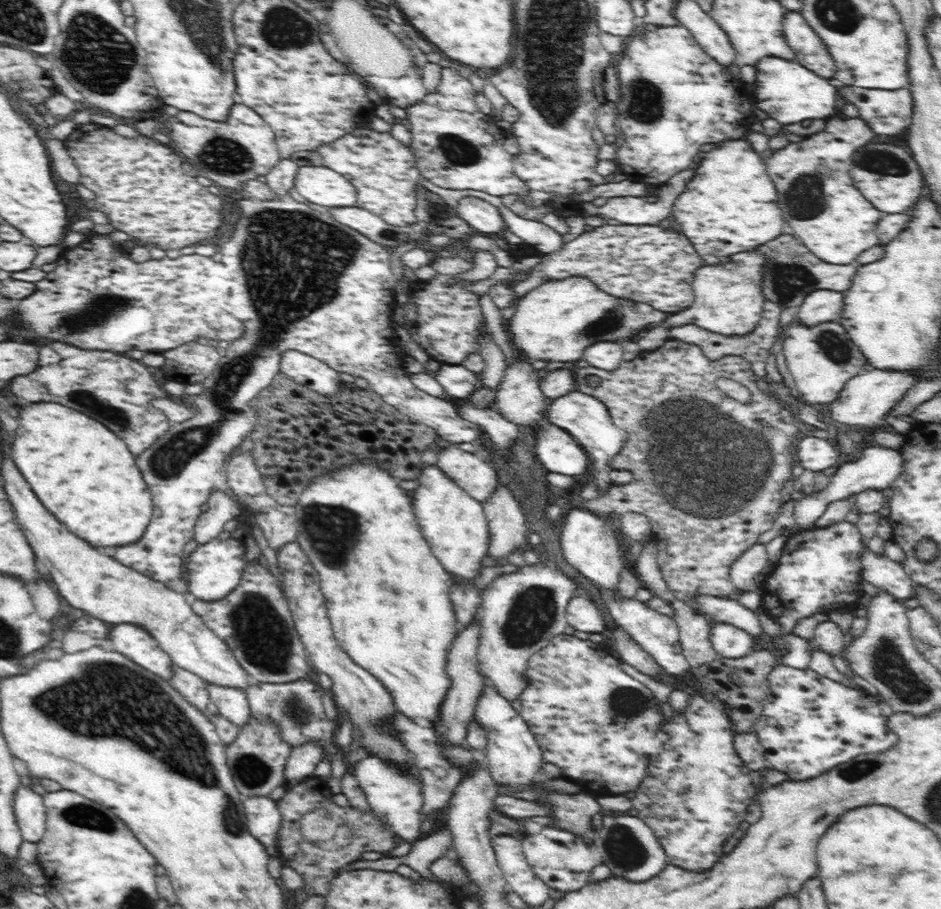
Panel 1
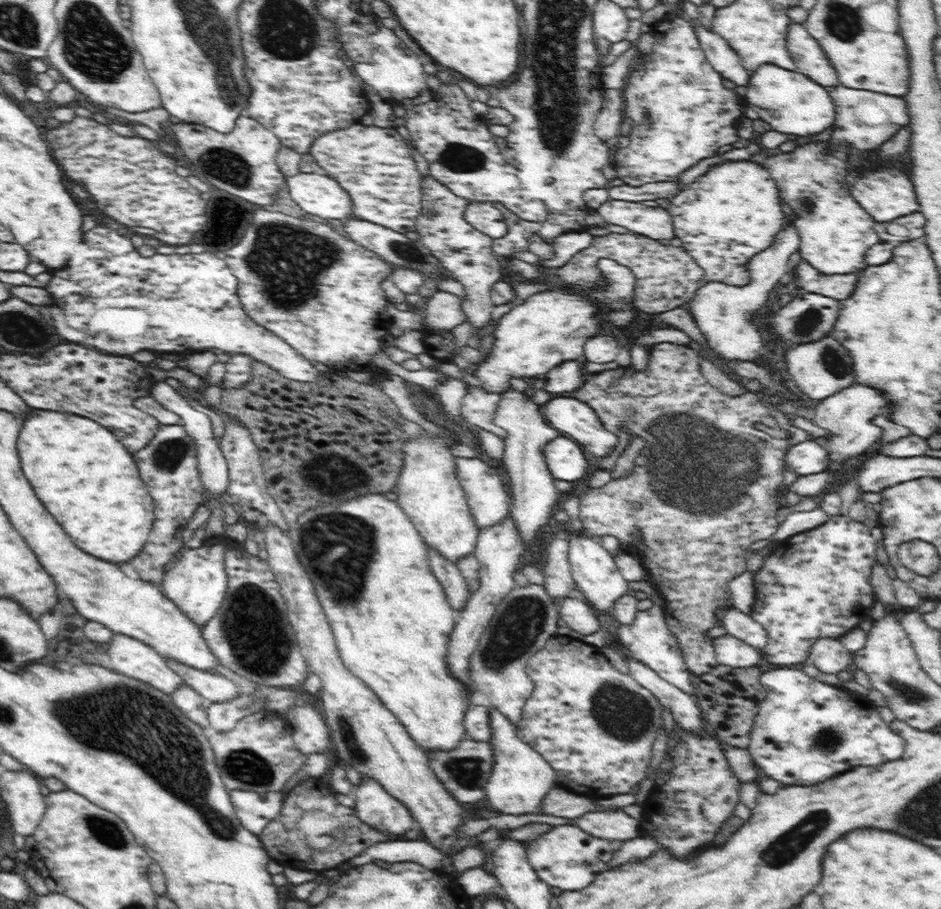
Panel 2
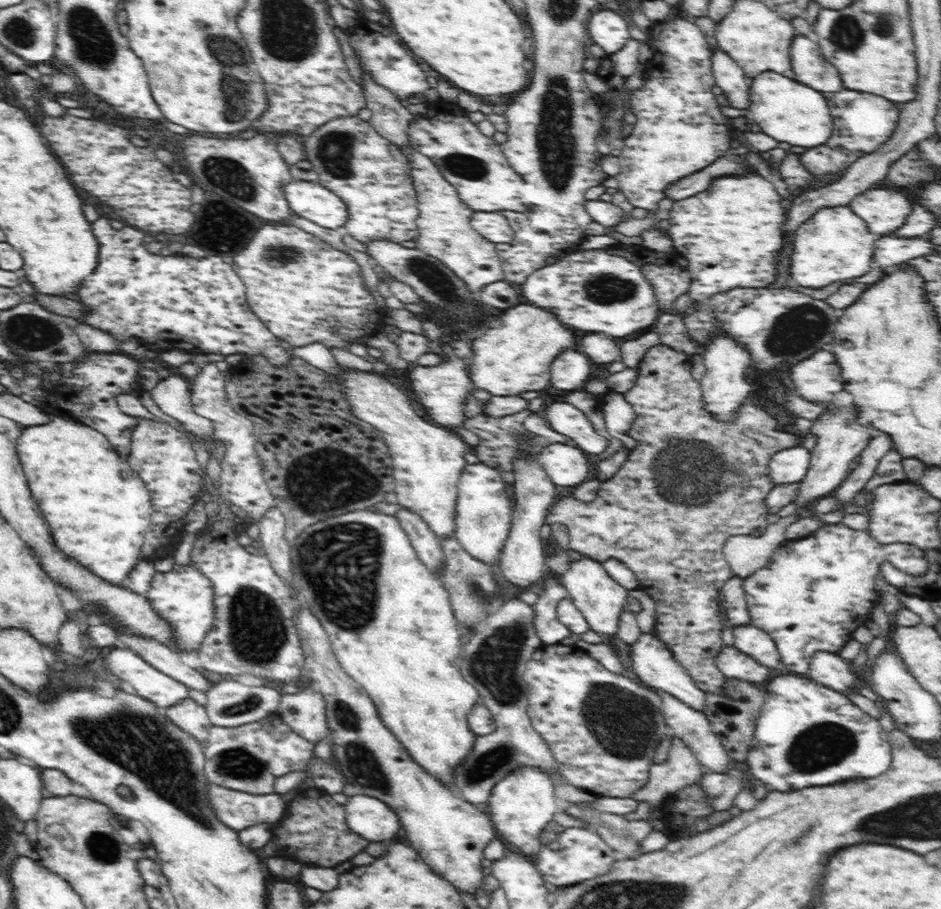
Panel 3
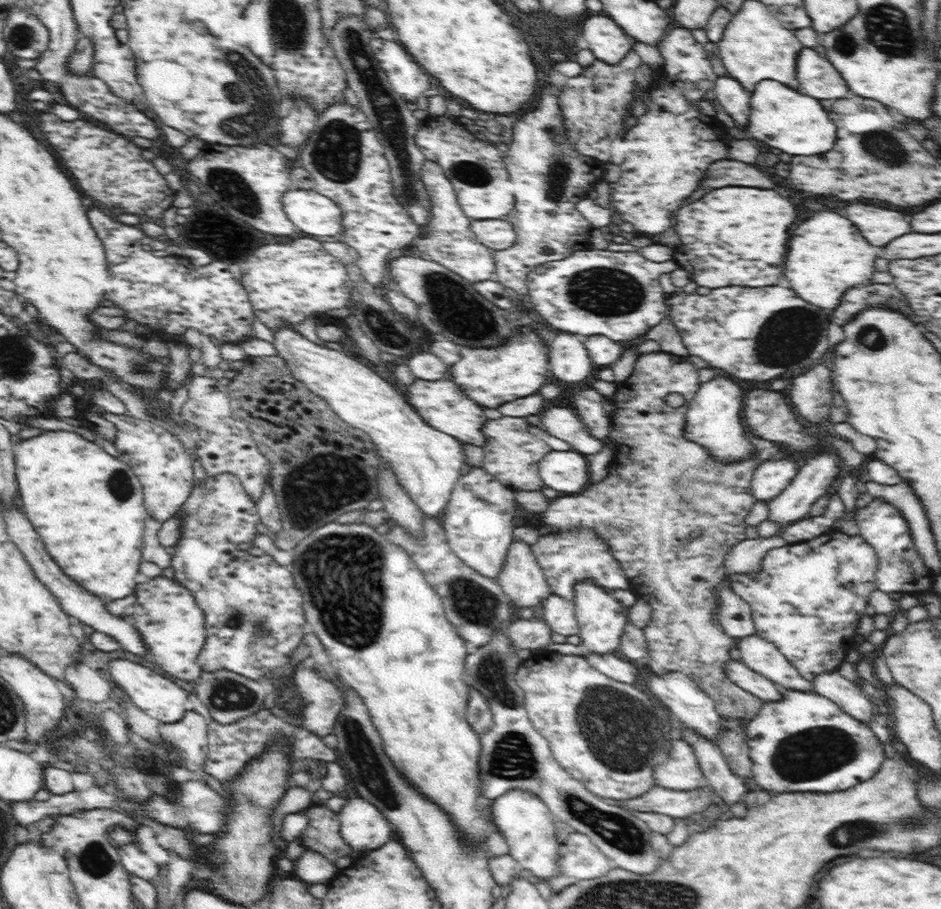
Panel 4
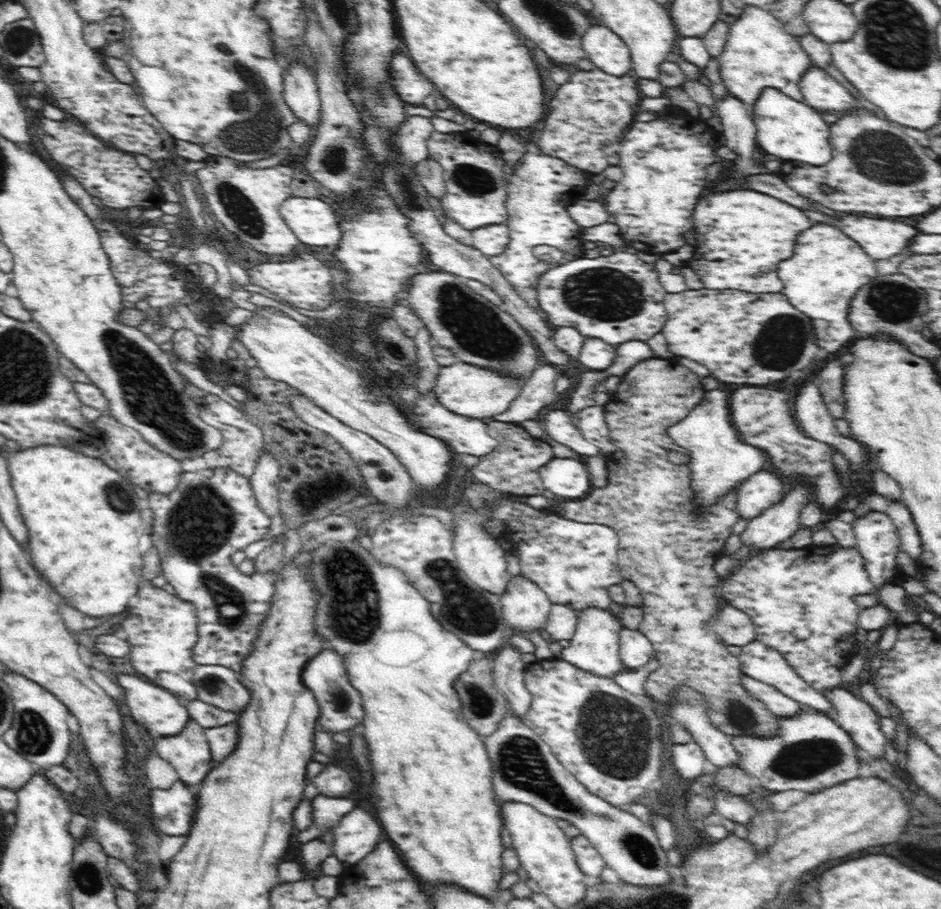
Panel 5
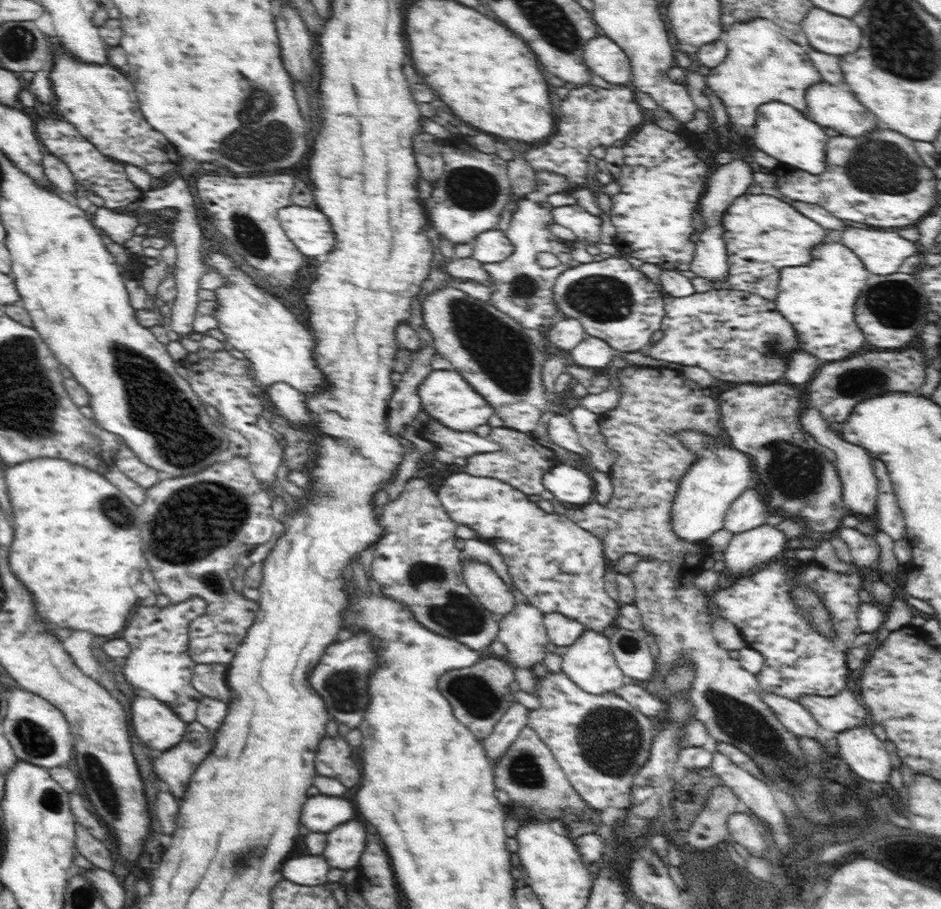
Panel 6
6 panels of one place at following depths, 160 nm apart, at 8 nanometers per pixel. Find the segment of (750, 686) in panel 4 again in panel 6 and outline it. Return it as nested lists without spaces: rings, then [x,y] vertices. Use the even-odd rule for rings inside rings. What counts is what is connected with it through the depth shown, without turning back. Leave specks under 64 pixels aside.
[[[762,691],[761,696],[762,701],[772,709],[778,720],[790,732],[798,737],[810,737],[818,741],[819,724],[807,708],[804,708],[798,701],[783,698],[778,694]]]

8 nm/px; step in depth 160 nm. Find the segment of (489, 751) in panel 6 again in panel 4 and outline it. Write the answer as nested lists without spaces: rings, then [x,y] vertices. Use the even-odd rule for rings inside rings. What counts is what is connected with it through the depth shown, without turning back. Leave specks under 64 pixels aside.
[[[544,618],[518,619],[508,625],[506,632],[517,650],[540,651],[554,645],[552,630]]]

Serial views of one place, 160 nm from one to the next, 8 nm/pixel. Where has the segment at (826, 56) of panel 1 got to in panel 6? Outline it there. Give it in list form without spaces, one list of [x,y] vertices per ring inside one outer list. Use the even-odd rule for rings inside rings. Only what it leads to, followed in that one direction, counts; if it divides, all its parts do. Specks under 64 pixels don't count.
[[[824,80],[814,83],[806,89],[807,114],[812,121],[822,125],[829,132],[834,132],[848,137],[864,136],[878,128],[874,113],[864,106],[854,93],[844,84],[830,84]]]

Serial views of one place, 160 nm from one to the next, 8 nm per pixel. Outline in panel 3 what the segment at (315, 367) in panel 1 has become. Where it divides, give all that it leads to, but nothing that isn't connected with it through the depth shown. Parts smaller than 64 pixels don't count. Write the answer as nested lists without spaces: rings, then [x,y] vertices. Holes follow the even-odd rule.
[[[100,218],[100,220],[92,222],[92,232],[94,232],[98,244],[100,244],[100,256],[98,256],[96,270],[92,272],[90,280],[84,282],[84,284],[78,288],[78,292],[75,292],[76,296],[74,296],[74,300],[78,298],[77,301],[80,302],[80,304],[84,304],[84,306],[88,306],[88,309],[90,310],[90,312],[85,314],[85,317],[78,320],[82,324],[87,324],[88,326],[93,326],[94,328],[99,328],[104,332],[108,332],[116,342],[124,342],[124,340],[130,340],[130,338],[146,340],[146,348],[148,348],[148,350],[154,350],[154,352],[172,350],[172,348],[174,348],[192,354],[202,352],[226,356],[228,354],[241,353],[242,355],[249,357],[263,357],[270,362],[270,364],[277,366],[277,368],[285,366],[290,362],[290,358],[293,356],[286,353],[286,349],[280,345],[281,339],[271,333],[269,328],[254,314],[254,312],[252,312],[252,309],[246,300],[246,288],[244,287],[242,280],[238,277],[238,274],[234,272],[233,266],[224,262],[220,256],[208,256],[208,254],[206,254],[206,256],[202,258],[193,258],[183,254],[158,255],[149,253],[146,251],[144,243],[141,241],[141,238],[143,237],[142,229],[125,225],[122,230],[116,230],[110,226],[110,222],[108,222],[106,218]]]

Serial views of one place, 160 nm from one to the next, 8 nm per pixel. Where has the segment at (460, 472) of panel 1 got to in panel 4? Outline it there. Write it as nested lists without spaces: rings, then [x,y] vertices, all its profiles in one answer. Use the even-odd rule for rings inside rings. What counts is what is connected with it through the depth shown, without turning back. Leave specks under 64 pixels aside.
[[[472,467],[454,485],[440,523],[456,556],[484,578],[496,580],[513,541],[512,530],[515,526],[512,520],[516,518],[518,507],[520,506],[514,499],[514,490],[502,485],[482,467]]]

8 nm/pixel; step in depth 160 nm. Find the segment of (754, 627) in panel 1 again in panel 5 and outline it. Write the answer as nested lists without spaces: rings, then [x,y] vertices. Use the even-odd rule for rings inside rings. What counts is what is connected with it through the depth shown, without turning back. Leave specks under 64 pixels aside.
[[[755,639],[753,642],[742,646],[742,652],[740,652],[740,656],[737,658],[740,660],[744,675],[748,675],[776,688],[785,696],[792,698],[792,700],[799,702],[807,708],[816,709],[816,711],[820,711],[820,713],[824,713],[828,715],[828,717],[832,717],[832,719],[835,717],[835,710],[832,708],[832,703],[824,697],[824,694],[815,690],[812,686],[809,686],[806,681],[802,680],[802,677],[794,671],[794,667],[790,666],[782,657],[782,654],[764,644],[764,642]]]

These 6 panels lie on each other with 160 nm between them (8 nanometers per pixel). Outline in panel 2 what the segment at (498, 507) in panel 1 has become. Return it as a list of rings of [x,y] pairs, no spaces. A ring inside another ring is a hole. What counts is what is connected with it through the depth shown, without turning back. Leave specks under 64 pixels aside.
[[[510,514],[498,524],[479,530],[474,555],[479,560],[479,587],[471,594],[464,608],[458,612],[456,626],[448,644],[447,670],[457,678],[470,692],[475,692],[475,685],[468,677],[468,666],[474,650],[478,647],[481,635],[490,623],[497,604],[516,586],[512,579],[520,556],[524,554],[524,543],[520,531]]]

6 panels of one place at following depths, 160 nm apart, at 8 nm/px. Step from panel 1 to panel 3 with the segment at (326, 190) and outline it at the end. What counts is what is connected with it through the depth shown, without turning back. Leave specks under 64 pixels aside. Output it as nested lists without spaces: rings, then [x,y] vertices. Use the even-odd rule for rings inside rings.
[[[290,182],[284,194],[294,214],[324,228],[338,228],[349,218],[345,202],[317,182]]]

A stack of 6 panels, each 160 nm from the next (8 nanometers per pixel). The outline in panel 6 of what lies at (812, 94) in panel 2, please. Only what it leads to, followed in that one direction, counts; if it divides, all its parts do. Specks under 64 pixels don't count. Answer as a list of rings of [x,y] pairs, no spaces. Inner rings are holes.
[[[766,102],[766,106],[760,106],[758,110],[758,126],[755,124],[752,129],[754,132],[750,142],[756,144],[758,149],[768,156],[806,170],[809,174],[823,174],[826,170],[826,144],[830,132],[806,117],[802,111],[784,102]]]

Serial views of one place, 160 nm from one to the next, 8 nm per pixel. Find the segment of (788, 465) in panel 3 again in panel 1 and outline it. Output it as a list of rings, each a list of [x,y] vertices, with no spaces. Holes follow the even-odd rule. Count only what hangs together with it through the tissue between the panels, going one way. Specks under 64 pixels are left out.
[[[803,437],[798,443],[797,455],[806,470],[822,471],[834,466],[840,460],[841,452],[836,449],[832,440],[814,437]]]

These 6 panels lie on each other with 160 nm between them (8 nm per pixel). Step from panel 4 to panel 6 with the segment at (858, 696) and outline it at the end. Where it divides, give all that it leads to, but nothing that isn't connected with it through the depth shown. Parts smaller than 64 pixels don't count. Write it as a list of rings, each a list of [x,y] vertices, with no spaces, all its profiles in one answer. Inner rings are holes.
[[[872,724],[839,732],[836,740],[842,760],[856,776],[888,786],[892,762],[884,741],[872,731]]]

